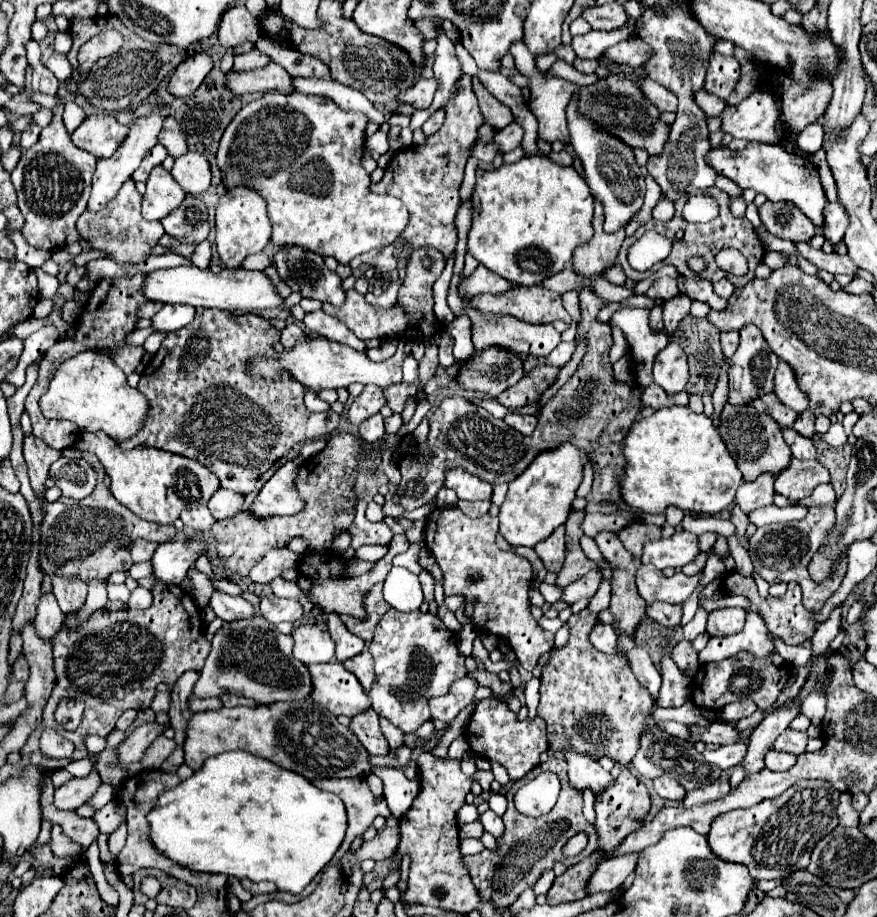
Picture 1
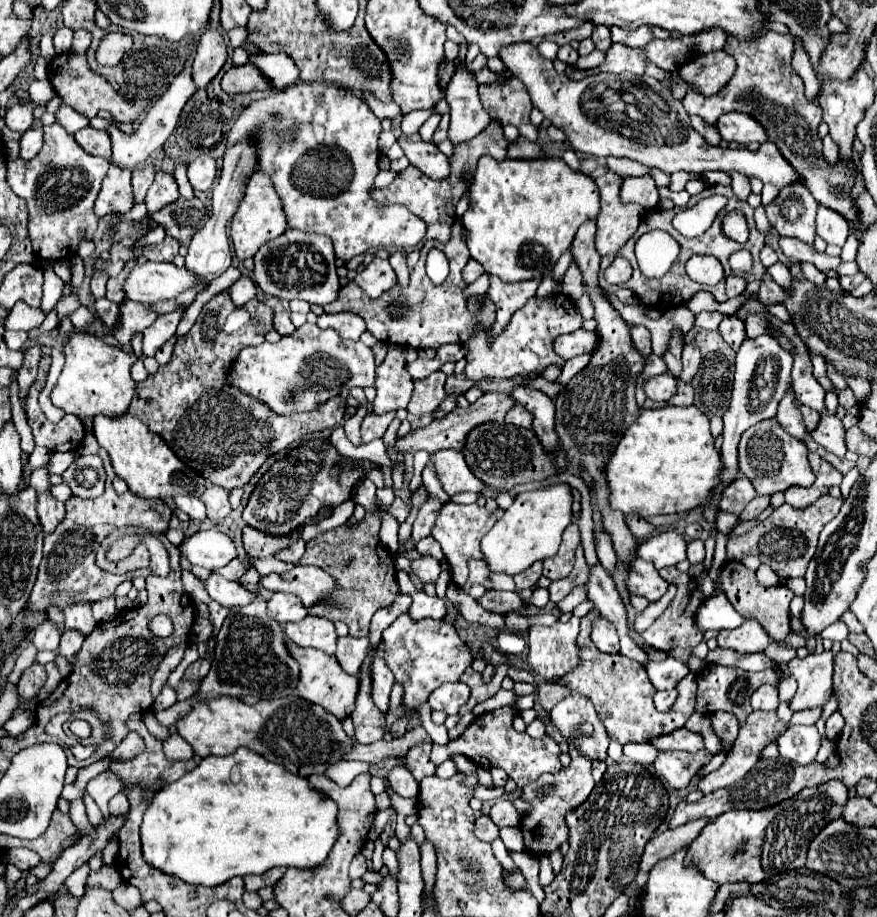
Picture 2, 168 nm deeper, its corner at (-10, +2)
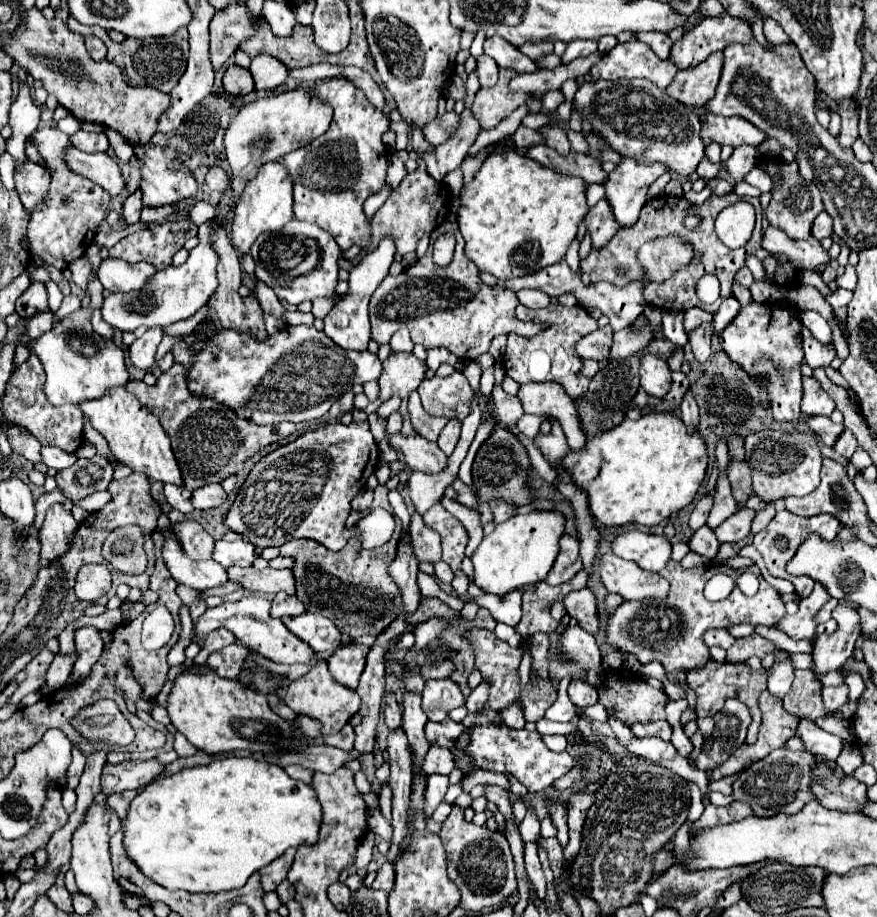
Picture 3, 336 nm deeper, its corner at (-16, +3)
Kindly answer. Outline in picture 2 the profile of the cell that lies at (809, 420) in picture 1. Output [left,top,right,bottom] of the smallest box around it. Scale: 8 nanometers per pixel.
[812,412,846,458]

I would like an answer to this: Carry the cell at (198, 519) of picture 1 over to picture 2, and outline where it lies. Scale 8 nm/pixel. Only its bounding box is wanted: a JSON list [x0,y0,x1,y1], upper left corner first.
[174,496,206,520]

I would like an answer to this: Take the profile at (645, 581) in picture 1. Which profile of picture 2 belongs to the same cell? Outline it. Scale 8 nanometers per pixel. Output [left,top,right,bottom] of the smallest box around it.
[626,558,666,602]

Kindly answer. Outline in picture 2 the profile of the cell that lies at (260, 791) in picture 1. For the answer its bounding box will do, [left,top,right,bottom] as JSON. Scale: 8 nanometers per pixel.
[140,748,336,886]

